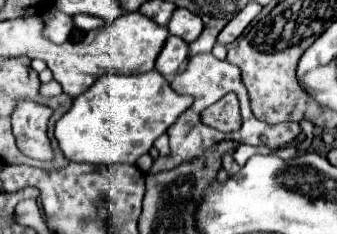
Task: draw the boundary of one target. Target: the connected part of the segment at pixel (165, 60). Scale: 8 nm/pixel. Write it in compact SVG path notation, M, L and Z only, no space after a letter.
M170 36L156 60L156 70L164 76L178 72L180 64L186 60L186 54L188 54L188 44L182 38Z

